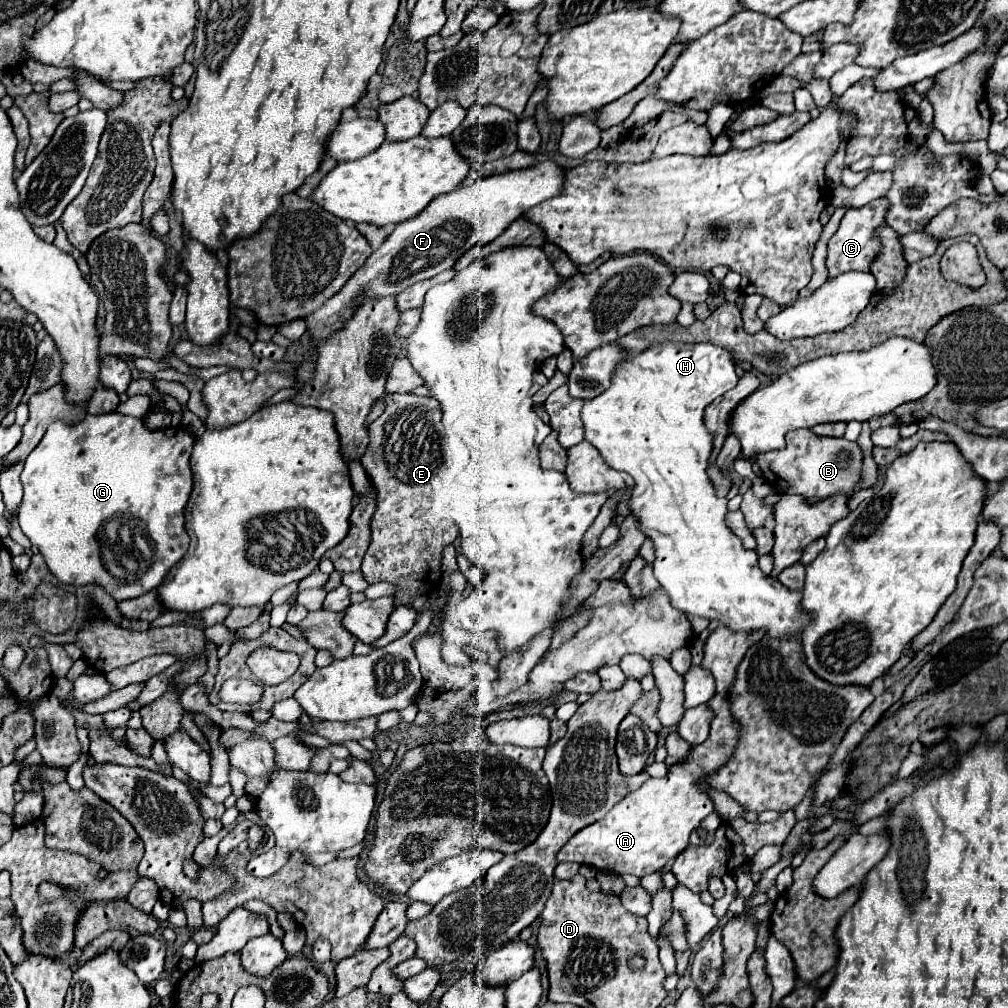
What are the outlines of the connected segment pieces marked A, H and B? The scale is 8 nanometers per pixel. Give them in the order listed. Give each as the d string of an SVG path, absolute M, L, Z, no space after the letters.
M713 695L707 701L707 707L713 711L711 731L709 731L707 741L703 741L701 745L695 745L691 749L687 761L669 767L667 777L649 779L637 791L631 791L629 795L625 795L601 821L597 821L585 829L581 829L579 833L575 833L573 839L569 839L567 845L557 853L559 861L575 861L575 863L589 865L595 869L605 869L605 871L611 871L617 875L629 873L635 877L645 877L649 873L659 871L669 859L675 859L689 845L691 831L701 823L701 819L705 819L713 811L713 801L707 795L707 789L709 789L707 777L709 777L709 773L713 773L715 769L719 769L721 765L725 765L729 761L729 757L735 751L735 743L739 739L739 727L729 713L727 699L721 695Z
M663 341L663 343L657 343L653 345L651 349L627 359L613 375L613 381L611 381L611 387L607 391L603 391L599 397L591 399L591 401L585 401L583 409L581 409L581 421L583 421L583 429L585 429L585 441L589 441L597 451L599 455L605 459L605 463L609 467L613 467L615 471L625 471L633 477L635 481L635 487L633 487L633 495L631 499L627 501L629 505L629 511L631 515L635 517L637 521L637 527L641 529L641 533L645 533L647 539L651 539L653 543L653 549L655 549L655 561L653 561L653 573L655 573L655 579L659 581L659 585L665 589L665 593L669 595L671 599L671 605L677 607L679 611L683 613L691 613L691 615L697 615L697 617L705 617L705 619L717 619L719 623L723 625L729 625L731 629L759 629L759 627L767 627L769 635L771 637L789 637L791 631L801 631L807 623L809 623L809 617L801 611L801 591L789 591L787 587L783 587L777 579L769 577L769 575L763 575L759 565L757 565L757 553L755 551L749 551L741 545L741 539L737 539L729 527L725 525L725 515L727 515L727 499L721 499L715 495L715 487L711 483L711 479L707 477L707 461L709 461L709 455L713 451L713 433L705 427L703 423L703 413L705 413L705 407L717 399L719 395L727 393L729 389L733 389L737 385L737 373L735 373L735 365L733 365L733 359L731 359L731 353L729 351L723 351L721 347L717 345L711 345L711 343L671 343L671 341Z
M797 429L785 435L785 449L767 451L755 457L763 479L777 493L795 493L801 497L827 497L833 493L853 495L861 475L861 449L843 437L819 437L811 429Z

